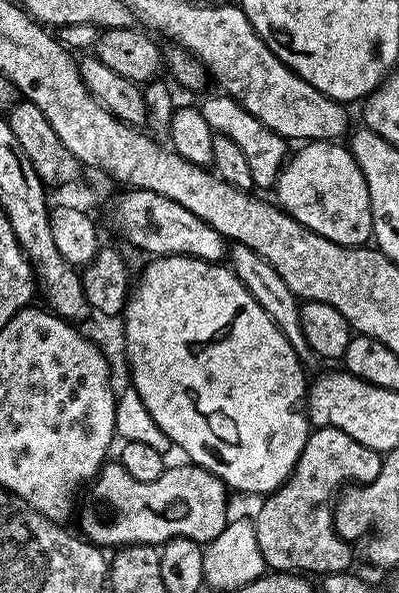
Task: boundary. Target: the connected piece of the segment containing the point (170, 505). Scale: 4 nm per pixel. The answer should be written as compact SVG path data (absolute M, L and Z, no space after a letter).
M109 460L102 466L97 477L88 483L79 502L79 518L81 514L81 530L88 541L102 548L120 548L123 546L155 546L171 541L173 538L190 538L202 544L208 544L219 536L231 521L229 506L225 503L227 487L211 472L202 466L184 464L170 465L154 482L140 482L121 466L120 461Z

